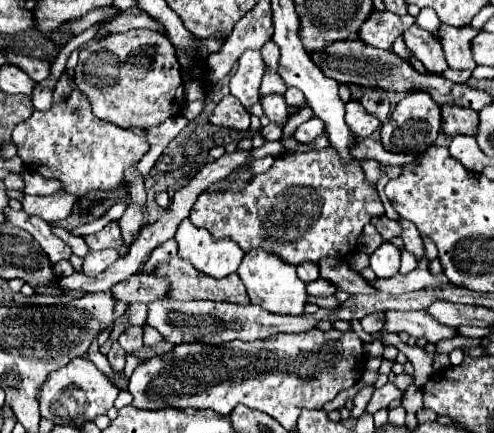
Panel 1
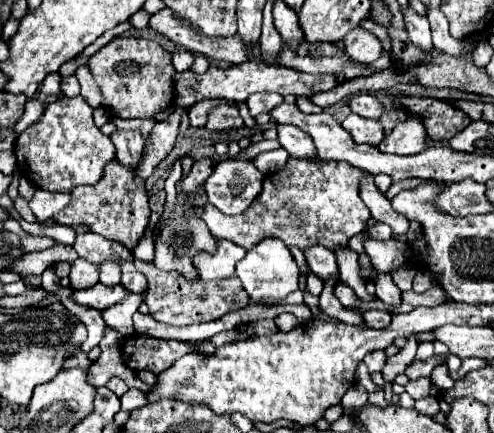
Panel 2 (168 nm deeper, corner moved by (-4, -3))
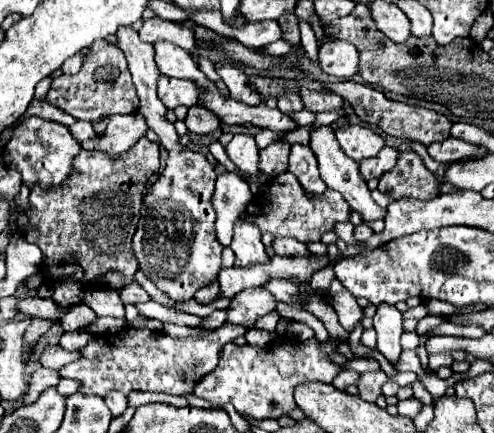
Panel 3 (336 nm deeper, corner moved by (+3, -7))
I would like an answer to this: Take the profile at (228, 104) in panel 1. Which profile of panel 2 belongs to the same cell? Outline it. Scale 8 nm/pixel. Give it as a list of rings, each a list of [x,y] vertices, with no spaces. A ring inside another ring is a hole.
[[[218,106],[210,112],[206,128],[208,130],[228,130],[228,128],[242,128],[244,120],[236,106]]]

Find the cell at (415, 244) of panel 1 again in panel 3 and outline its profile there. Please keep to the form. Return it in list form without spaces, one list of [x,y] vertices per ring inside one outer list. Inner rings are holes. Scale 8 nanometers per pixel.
[[[307,108],[299,110],[299,112],[293,112],[289,116],[291,120],[297,120],[297,126],[307,126],[311,128],[311,140],[309,140],[309,146],[313,148],[313,154],[317,156],[317,164],[319,164],[319,172],[321,172],[321,178],[323,182],[341,192],[341,196],[347,200],[347,204],[357,210],[361,214],[363,220],[383,220],[385,216],[385,208],[379,208],[373,198],[371,198],[371,192],[365,184],[365,180],[359,176],[359,164],[355,160],[349,160],[349,156],[345,156],[345,152],[341,152],[341,146],[337,144],[337,138],[335,138],[335,132],[331,126],[315,126],[315,112],[309,112]]]

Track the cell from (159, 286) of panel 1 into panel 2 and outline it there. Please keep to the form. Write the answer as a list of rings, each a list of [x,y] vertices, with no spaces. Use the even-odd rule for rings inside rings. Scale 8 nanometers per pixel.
[[[96,284],[92,288],[86,288],[86,290],[76,290],[74,292],[74,300],[82,306],[90,306],[90,308],[100,308],[100,310],[106,310],[114,304],[120,304],[122,300],[126,300],[128,296],[132,296],[122,284],[116,284],[116,286],[104,286],[104,284]]]

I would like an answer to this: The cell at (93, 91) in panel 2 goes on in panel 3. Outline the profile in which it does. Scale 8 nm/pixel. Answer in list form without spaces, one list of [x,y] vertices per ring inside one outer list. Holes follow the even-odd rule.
[[[77,52],[77,56],[71,56],[69,60],[65,60],[65,64],[61,66],[61,70],[63,70],[63,74],[77,74],[79,68],[81,68],[81,64],[83,64],[83,54]]]

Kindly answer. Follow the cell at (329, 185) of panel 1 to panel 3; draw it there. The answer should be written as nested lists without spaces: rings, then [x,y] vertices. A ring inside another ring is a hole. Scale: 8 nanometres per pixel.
[[[285,172],[271,180],[267,192],[261,196],[261,208],[263,214],[247,214],[247,220],[255,222],[261,232],[271,232],[273,236],[293,236],[303,244],[319,242],[323,232],[333,230],[335,222],[347,222],[351,212],[343,196],[331,188],[327,188],[321,196],[307,196],[291,172]]]

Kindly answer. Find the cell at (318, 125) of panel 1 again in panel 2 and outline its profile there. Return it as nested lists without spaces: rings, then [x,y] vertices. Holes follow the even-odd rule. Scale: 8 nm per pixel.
[[[282,124],[278,128],[278,140],[280,140],[282,148],[286,148],[292,158],[316,158],[312,138],[292,124],[290,126]]]

